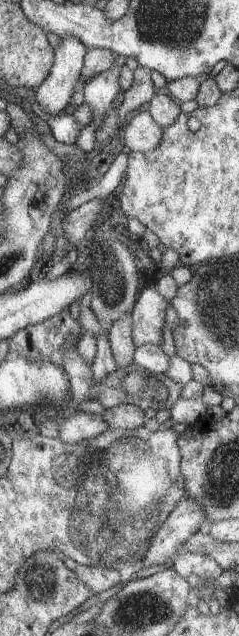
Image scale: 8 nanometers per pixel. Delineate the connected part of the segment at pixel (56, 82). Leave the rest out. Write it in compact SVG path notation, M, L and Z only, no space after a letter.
M66 37L62 40L59 48L56 48L54 68L34 94L40 109L49 116L60 115L70 105L89 49L77 38Z

